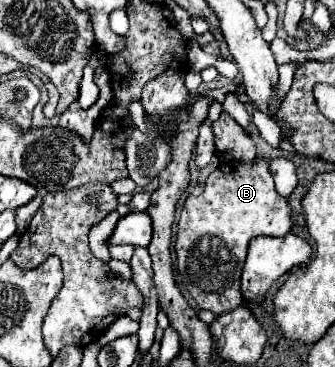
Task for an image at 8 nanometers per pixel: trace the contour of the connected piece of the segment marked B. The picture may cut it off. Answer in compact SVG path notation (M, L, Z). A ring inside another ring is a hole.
M266 160L252 162L222 162L206 180L206 188L200 196L188 196L184 208L180 212L178 222L178 238L176 238L176 282L182 286L186 294L194 298L198 308L210 310L216 316L232 312L242 304L240 292L240 272L246 260L248 242L256 236L286 236L292 230L292 208L286 198L282 198L268 170Z

